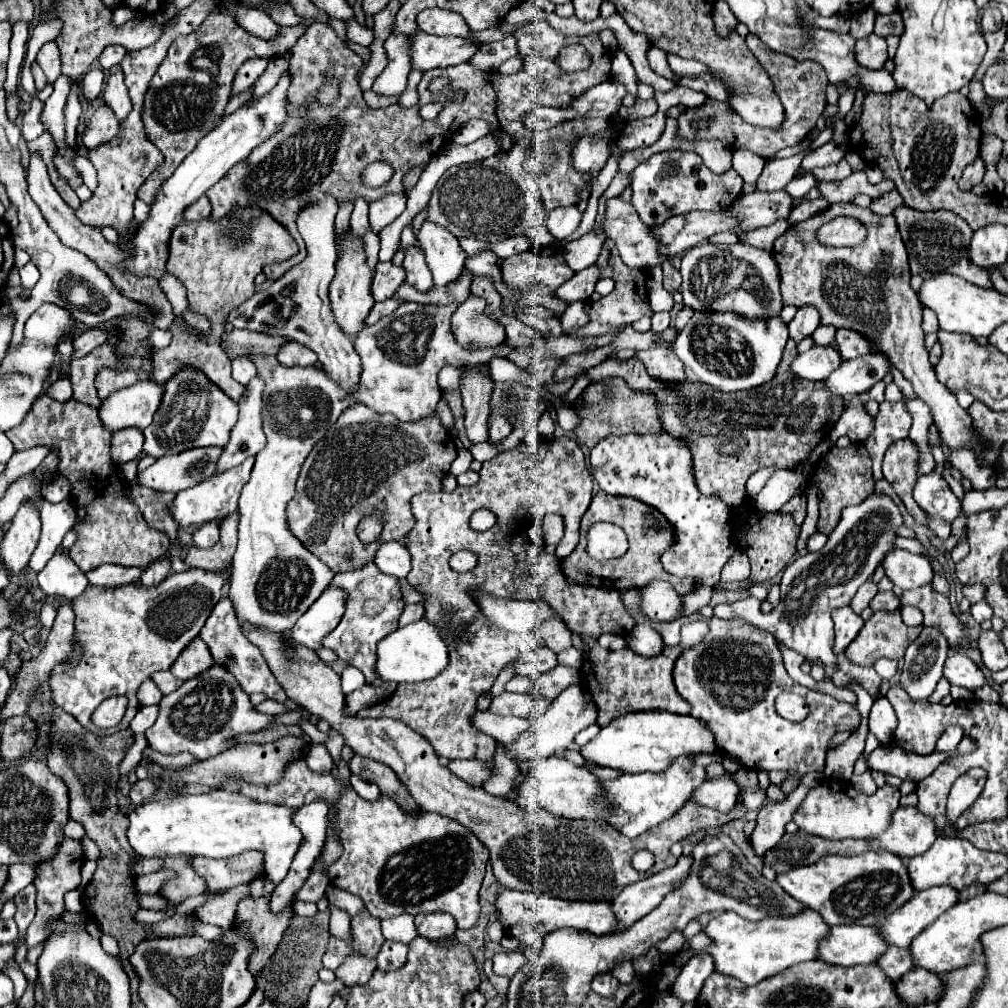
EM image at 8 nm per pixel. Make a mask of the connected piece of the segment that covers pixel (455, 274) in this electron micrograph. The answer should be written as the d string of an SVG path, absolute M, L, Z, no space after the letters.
M424 221L416 233L416 241L426 255L426 263L434 275L434 285L446 285L462 275L466 253L446 227Z

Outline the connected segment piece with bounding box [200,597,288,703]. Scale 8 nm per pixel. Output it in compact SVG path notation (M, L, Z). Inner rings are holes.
M222 597L216 603L216 607L212 609L206 625L200 631L200 639L206 641L206 645L208 645L210 653L212 653L212 657L214 657L214 661L218 665L222 665L230 675L234 675L236 681L242 685L242 689L246 693L264 693L264 695L268 695L270 699L274 699L278 703L286 703L288 701L284 689L276 683L276 677L268 669L268 663L264 661L260 649L256 645L248 645L248 639L244 637L244 633L242 633L242 629L238 625L232 601L228 597Z

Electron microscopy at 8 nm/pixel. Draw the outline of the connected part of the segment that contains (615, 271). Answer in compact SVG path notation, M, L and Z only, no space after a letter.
M608 241L604 243L602 247L602 253L596 261L596 265L600 267L602 271L602 277L610 277L614 279L616 287L610 295L602 297L600 301L586 301L584 307L586 307L586 313L590 315L590 323L584 325L582 329L574 331L572 335L574 337L599 337L608 333L616 332L616 329L624 327L623 325L632 325L634 321L638 321L640 317L644 315L652 315L650 311L650 303L648 303L648 293L646 293L646 273L644 271L636 271L636 269L628 269L620 255L618 255L618 249L614 249L614 243Z

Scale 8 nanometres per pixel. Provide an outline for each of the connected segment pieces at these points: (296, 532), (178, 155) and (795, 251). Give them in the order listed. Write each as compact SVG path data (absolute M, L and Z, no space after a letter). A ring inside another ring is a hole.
M352 405L340 415L340 419L332 425L332 429L326 431L322 441L314 445L312 453L304 461L298 477L298 491L286 507L288 529L310 553L322 559L334 573L360 569L366 563L374 561L380 541L382 543L396 541L414 527L416 519L410 511L410 499L422 491L440 491L442 479L448 475L456 455L458 451L454 439L450 439L450 433L444 429L436 413L426 417L426 421L402 423L396 417L390 417L388 413L384 415L374 413L366 405ZM374 513L386 515L386 529L382 533L382 539L366 545L358 539L356 525L364 515ZM348 553L354 557L352 561L344 559Z
M218 5L194 33L174 39L154 79L150 81L142 107L146 135L164 153L164 163L140 187L138 199L152 203L162 181L170 177L170 173L174 173L174 169L184 161L186 153L190 153L216 123L220 123L238 67L248 59L271 59L289 52L304 33L304 25L281 27L278 39L264 41L244 31L234 21L226 5Z
M834 203L824 213L814 215L798 225L792 225L784 235L780 235L774 243L774 259L780 269L780 291L782 291L782 303L794 305L794 307L806 307L814 305L820 313L820 325L832 325L836 329L854 329L856 333L862 333L878 351L886 353L896 369L902 371L902 375L912 383L914 393L926 401L932 409L934 425L938 427L942 439L948 443L950 449L968 447L972 449L972 419L962 409L954 397L938 379L934 373L934 367L928 361L928 353L924 349L924 333L922 333L922 305L918 301L916 291L910 287L910 267L908 267L908 253L902 243L902 237L898 233L896 219L892 215L882 217L874 215L870 209L862 209L850 203ZM834 217L854 217L866 225L866 239L860 245L854 247L828 247L822 245L816 239L816 231L820 225Z

